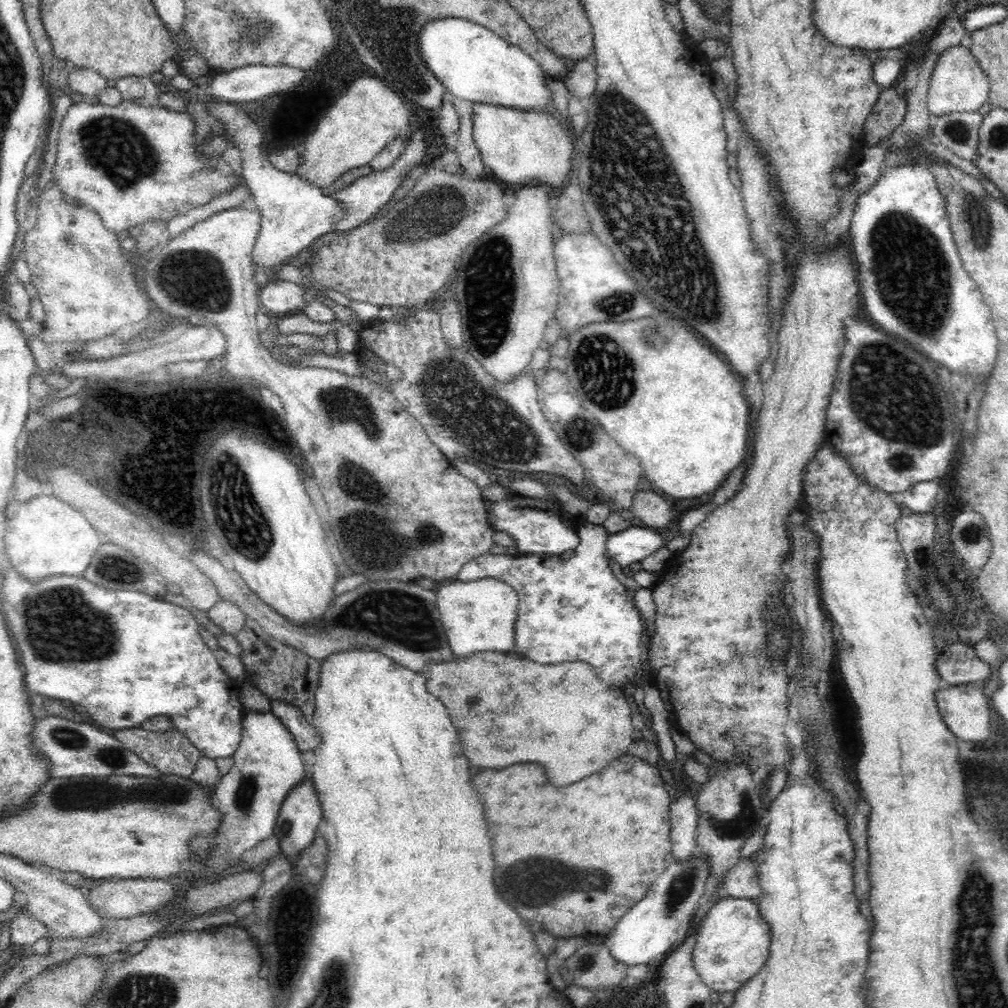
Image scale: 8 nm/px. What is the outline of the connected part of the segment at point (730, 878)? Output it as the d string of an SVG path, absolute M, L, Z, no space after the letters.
M742 858L728 871L722 890L724 896L737 900L758 900L761 896L760 882L756 872L757 865L748 858Z

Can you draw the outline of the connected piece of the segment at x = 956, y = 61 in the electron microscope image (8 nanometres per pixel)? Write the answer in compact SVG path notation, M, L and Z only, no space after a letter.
M961 47L947 49L934 65L928 95L928 110L932 117L948 113L978 113L980 107L988 100L991 84L978 61L969 50Z

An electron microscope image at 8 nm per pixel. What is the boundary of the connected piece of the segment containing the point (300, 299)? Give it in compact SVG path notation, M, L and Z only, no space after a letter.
M279 279L262 288L257 299L266 313L273 313L276 316L279 313L290 315L296 310L305 310L307 302L304 297L307 291L307 284L296 284Z

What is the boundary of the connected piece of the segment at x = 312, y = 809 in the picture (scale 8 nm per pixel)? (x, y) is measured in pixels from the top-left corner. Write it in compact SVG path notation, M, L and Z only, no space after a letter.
M304 779L286 795L273 833L276 841L278 841L279 853L282 853L290 864L294 865L299 854L314 842L322 816L320 801L318 801L314 785L310 779Z

